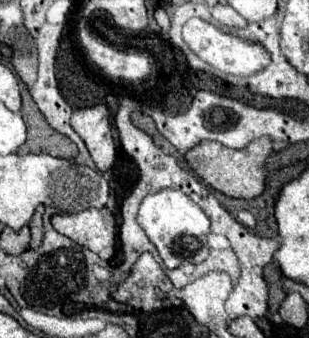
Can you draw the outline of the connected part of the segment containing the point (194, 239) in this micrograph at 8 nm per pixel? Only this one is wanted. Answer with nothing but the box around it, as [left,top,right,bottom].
[136,189,210,269]

